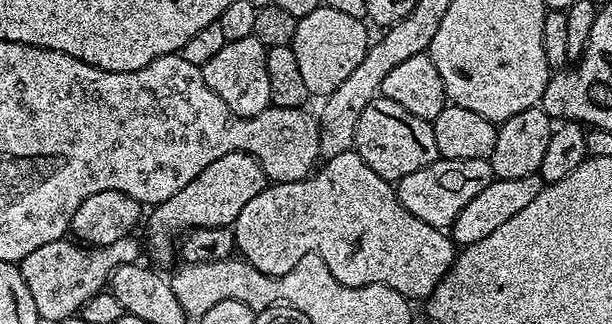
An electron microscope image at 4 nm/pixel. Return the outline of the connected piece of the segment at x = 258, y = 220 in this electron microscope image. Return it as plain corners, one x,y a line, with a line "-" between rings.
354,151
334,155
323,164
301,181
265,184
262,192
238,211
234,232
239,256
266,275
281,277
292,270
302,255
313,253
330,267
330,275
334,275
338,283
350,287
385,285
406,298
427,299
456,260
458,249
451,236
430,223
422,223
418,215
410,215
410,211
402,207
393,182
370,171

